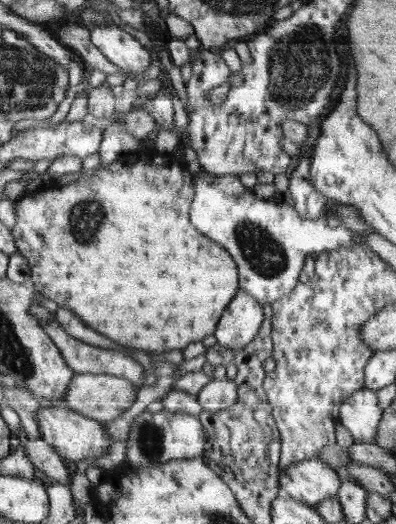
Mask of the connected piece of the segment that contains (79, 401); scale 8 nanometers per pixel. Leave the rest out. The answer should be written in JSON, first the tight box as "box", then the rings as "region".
{"box":[64,373,139,424],"region":[[[75,373],[64,404],[92,420],[110,424],[134,406],[139,389],[131,380],[113,374]]]}

